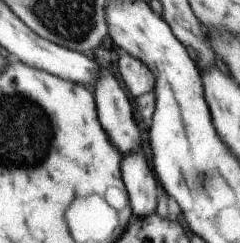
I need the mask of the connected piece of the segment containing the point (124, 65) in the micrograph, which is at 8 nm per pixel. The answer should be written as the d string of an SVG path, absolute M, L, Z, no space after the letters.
M122 50L119 52L117 67L127 91L133 97L139 97L153 91L156 79L154 73L151 73L145 63L139 62L136 57L131 57L130 53Z

